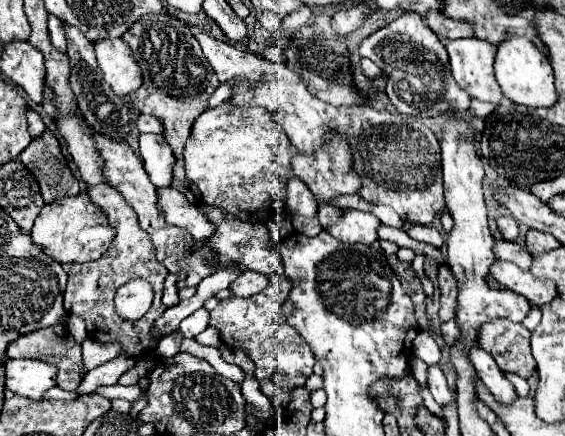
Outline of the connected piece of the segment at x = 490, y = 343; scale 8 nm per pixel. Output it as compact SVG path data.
M492 319L480 327L478 341L478 345L494 357L500 369L520 377L530 377L534 373L536 363L530 353L530 331L524 325Z

